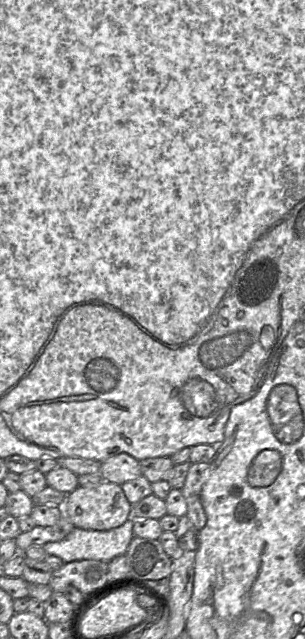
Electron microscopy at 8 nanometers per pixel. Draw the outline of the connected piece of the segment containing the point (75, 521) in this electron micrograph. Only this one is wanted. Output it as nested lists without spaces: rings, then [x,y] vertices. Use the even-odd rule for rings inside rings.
[[[103,481],[98,486],[79,486],[67,494],[63,514],[75,528],[107,531],[123,525],[132,516],[132,505],[127,500],[121,485]]]

